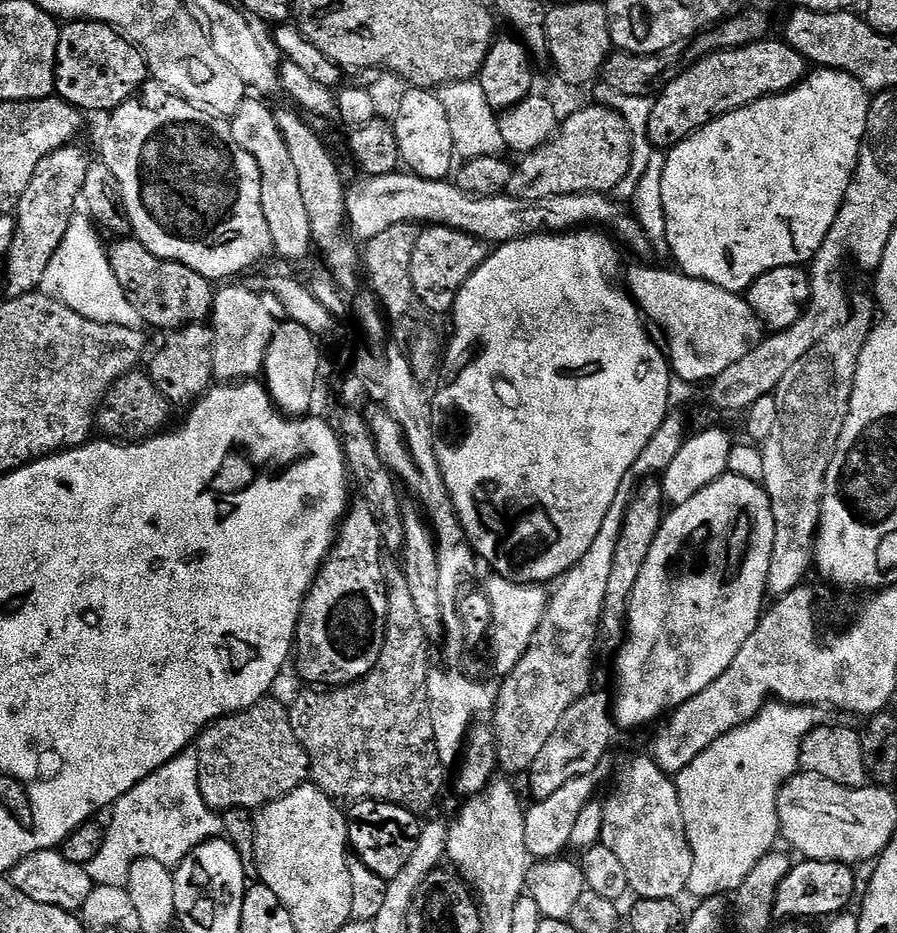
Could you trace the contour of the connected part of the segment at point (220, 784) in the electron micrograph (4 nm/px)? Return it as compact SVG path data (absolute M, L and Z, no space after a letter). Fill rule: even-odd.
M253 706L245 708L243 712L233 712L231 716L224 716L221 720L215 720L213 724L209 724L194 741L194 749L196 748L196 772L194 768L194 784L200 787L200 796L204 799L204 804L208 808L220 808L219 810L259 810L265 804L274 802L278 798L288 796L295 792L300 784L305 783L306 777L300 772L300 758L295 747L287 748L284 740L280 737L280 732L276 729L276 724L263 712L263 707Z

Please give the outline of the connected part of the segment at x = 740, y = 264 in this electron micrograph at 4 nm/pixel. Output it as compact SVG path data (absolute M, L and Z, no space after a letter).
M812 70L805 75L798 84L793 84L787 92L777 92L775 96L767 96L748 104L745 108L739 108L728 112L717 120L711 120L706 127L693 132L681 144L675 144L667 149L668 157L660 168L660 208L664 211L664 240L676 259L675 267L690 279L698 280L704 286L713 284L724 292L743 293L758 277L779 268L799 265L800 244L796 241L796 228L804 232L808 223L812 220L812 211L823 202L827 196L839 197L848 187L850 175L848 151L852 148L852 124L847 120L848 104L852 100L852 88L854 82L843 72L831 70Z

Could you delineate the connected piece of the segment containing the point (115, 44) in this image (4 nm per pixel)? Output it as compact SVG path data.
M68 22L63 27L56 48L54 44L55 95L65 105L73 104L84 112L101 114L107 114L122 102L132 99L146 80L143 55L104 24Z

